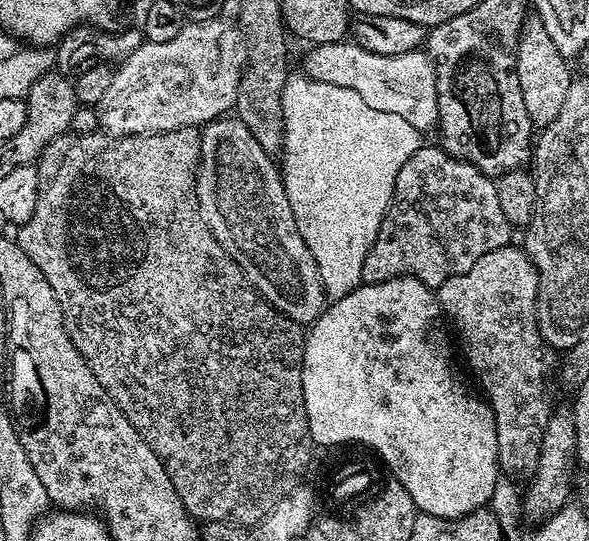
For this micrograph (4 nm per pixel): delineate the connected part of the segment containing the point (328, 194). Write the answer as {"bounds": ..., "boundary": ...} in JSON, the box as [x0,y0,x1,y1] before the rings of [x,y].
{"bounds":[281,72,421,300],"boundary":[[[303,72],[292,73],[287,79],[283,89],[283,115],[285,140],[281,173],[285,196],[289,196],[289,208],[293,208],[301,240],[305,240],[309,252],[313,252],[313,260],[317,260],[324,295],[331,300],[343,298],[363,282],[361,268],[365,268],[365,256],[369,256],[369,248],[373,248],[373,240],[377,240],[377,232],[387,215],[397,172],[401,172],[401,164],[419,150],[421,132],[413,128],[409,120],[393,116],[393,112],[369,108],[357,92],[313,80]]]}

